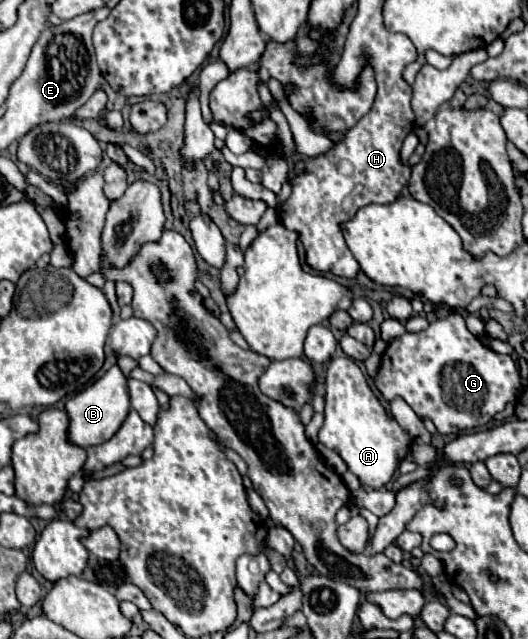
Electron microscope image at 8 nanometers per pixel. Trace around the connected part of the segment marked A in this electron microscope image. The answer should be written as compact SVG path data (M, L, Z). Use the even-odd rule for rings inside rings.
M331 359L325 375L325 387L325 423L319 431L319 441L339 453L349 471L355 473L363 485L373 489L387 485L409 451L409 433L387 415L385 407L367 385L363 371L353 359Z

